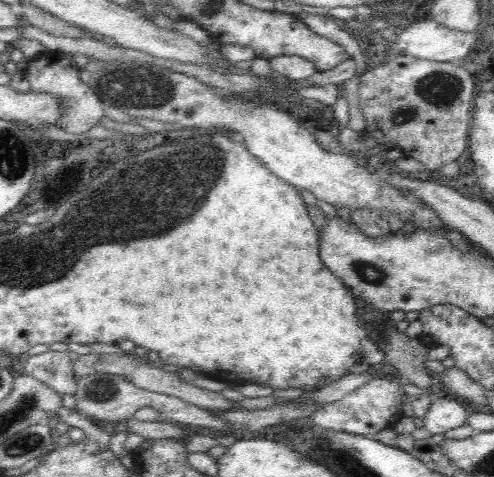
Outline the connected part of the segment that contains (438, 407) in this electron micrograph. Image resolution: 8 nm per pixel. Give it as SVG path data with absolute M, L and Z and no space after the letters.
M450 395L443 398L435 396L422 418L423 428L431 435L443 434L447 430L462 426L466 418L466 408L455 402Z

